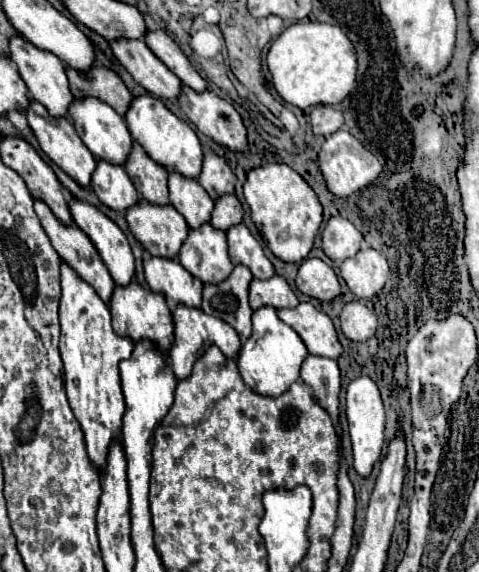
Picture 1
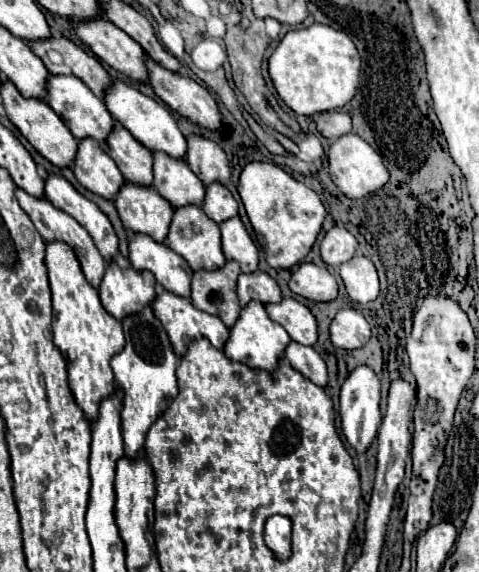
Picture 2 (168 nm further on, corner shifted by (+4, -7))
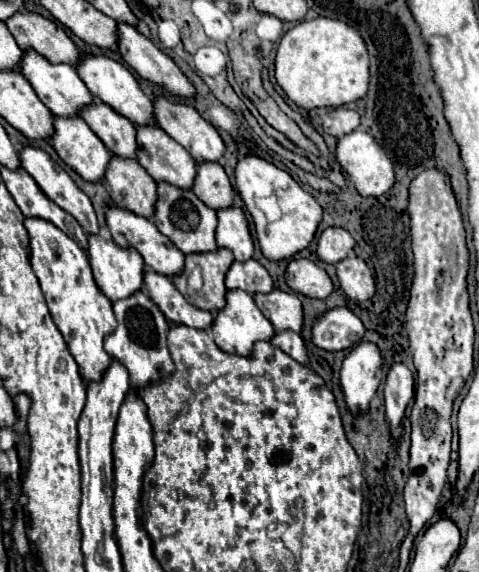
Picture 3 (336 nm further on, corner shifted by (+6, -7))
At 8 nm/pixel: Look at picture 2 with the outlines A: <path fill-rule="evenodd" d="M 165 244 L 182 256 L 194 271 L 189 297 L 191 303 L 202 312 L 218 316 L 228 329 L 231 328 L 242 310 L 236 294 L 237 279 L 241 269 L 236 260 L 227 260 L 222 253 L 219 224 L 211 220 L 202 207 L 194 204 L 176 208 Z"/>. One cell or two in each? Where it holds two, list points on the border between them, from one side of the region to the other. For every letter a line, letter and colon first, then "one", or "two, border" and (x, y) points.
A: two, border (227, 261), (214, 269), (201, 268), (194, 271)

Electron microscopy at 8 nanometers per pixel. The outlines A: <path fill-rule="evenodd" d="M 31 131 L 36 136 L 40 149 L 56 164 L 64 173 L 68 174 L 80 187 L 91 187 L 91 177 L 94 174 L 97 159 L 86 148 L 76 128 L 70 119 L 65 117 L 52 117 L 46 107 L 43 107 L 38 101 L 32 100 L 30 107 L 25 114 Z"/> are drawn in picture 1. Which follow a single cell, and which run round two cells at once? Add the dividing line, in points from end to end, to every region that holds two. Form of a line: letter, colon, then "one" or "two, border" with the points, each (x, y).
A: one

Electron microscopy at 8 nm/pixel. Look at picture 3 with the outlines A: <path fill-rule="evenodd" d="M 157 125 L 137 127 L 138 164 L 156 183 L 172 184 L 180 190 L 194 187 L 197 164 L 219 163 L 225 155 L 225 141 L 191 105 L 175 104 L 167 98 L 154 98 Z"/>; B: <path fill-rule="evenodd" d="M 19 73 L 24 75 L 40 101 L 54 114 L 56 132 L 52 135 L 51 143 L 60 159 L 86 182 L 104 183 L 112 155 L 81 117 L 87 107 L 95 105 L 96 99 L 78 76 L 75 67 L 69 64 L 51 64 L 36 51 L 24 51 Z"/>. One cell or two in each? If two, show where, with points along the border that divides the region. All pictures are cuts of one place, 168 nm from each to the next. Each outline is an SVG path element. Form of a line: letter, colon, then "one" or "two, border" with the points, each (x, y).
A: two, border (157, 126), (170, 135), (197, 163)
B: two, border (54, 117), (67, 118), (80, 117)

